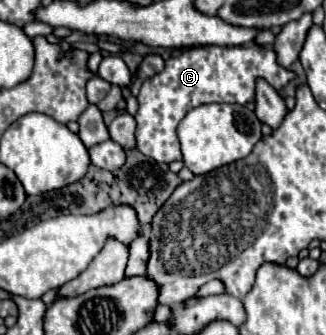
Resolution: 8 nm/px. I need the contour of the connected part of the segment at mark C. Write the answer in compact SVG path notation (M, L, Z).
M261 45L251 47L203 46L183 51L175 59L165 61L165 69L143 81L137 101L137 149L157 163L181 161L177 125L187 111L205 103L251 103L255 101L257 79L265 79L273 89L281 91L297 75L277 63L277 53Z

